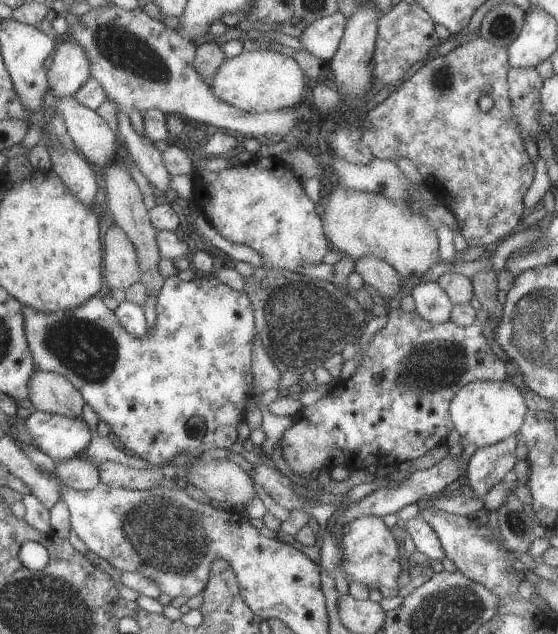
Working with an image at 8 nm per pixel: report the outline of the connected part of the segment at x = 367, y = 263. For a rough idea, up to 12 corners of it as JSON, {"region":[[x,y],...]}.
{"region":[[376,256],[355,259],[353,271],[387,301],[405,289],[396,270]]}

